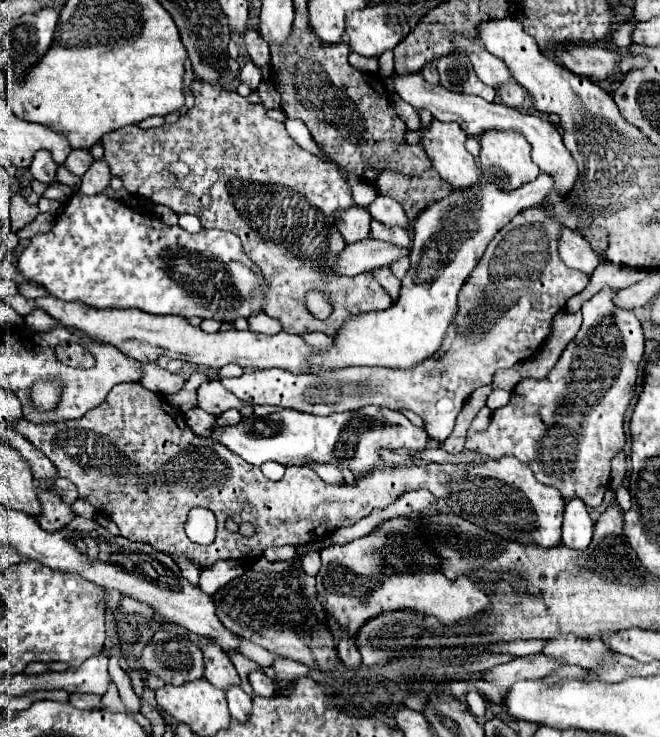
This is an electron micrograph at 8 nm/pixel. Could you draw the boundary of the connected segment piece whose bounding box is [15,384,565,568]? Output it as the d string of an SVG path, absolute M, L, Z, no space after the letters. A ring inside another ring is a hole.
M117 384L107 398L93 410L89 410L79 420L57 422L57 424L31 424L19 420L15 424L19 434L23 434L33 446L37 446L55 464L57 476L71 480L79 490L79 500L89 502L95 510L105 512L121 530L121 536L133 542L147 542L155 550L169 556L181 554L189 558L199 568L209 568L217 560L243 560L253 562L263 556L271 546L305 546L309 542L321 540L341 526L351 526L373 508L385 508L395 502L403 492L425 488L433 496L443 498L451 512L463 516L463 520L485 528L505 540L519 544L537 544L543 548L553 548L561 544L561 524L565 500L561 492L553 486L535 480L531 468L515 458L485 460L479 464L421 464L403 468L377 468L373 474L363 476L357 486L351 484L327 484L309 466L289 466L285 476L277 482L263 476L259 466L247 464L239 454L225 448L213 438L197 436L185 422L183 414L173 408L159 394L145 390L139 384ZM191 508L209 508L217 518L217 536L213 544L199 546L191 542L185 534L185 520ZM227 520L235 520L237 526L253 524L257 532L253 536L243 536L241 532L229 532Z

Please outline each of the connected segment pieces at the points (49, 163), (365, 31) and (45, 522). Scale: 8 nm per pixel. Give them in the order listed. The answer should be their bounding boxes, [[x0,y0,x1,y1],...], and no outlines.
[[29,150,57,182],[347,4,409,58],[35,490,73,530]]

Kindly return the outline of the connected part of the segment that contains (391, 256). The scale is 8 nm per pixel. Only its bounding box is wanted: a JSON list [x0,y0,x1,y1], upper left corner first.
[335,240,409,276]

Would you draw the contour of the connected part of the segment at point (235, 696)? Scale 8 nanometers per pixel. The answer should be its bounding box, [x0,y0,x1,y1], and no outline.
[227,686,251,720]

